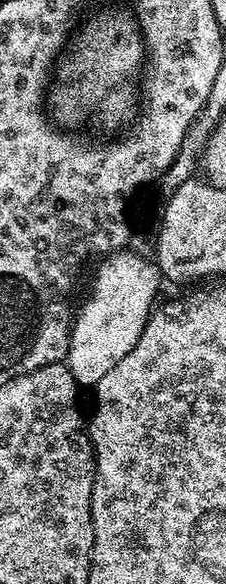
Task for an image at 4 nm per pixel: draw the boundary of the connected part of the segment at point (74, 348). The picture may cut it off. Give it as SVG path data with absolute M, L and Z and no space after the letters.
M133 249L114 251L113 254L104 256L100 263L101 268L97 271L97 280L94 281L93 288L90 289L89 296L85 299L85 304L76 312L67 356L69 372L82 388L89 387L89 389L96 388L97 382L112 367L119 365L119 361L123 361L127 353L131 353L135 341L139 341L150 315L155 310L155 304L158 302L157 290L160 289L161 283L163 284L163 276L157 270L156 262L149 260L148 263L143 256L136 255Z

